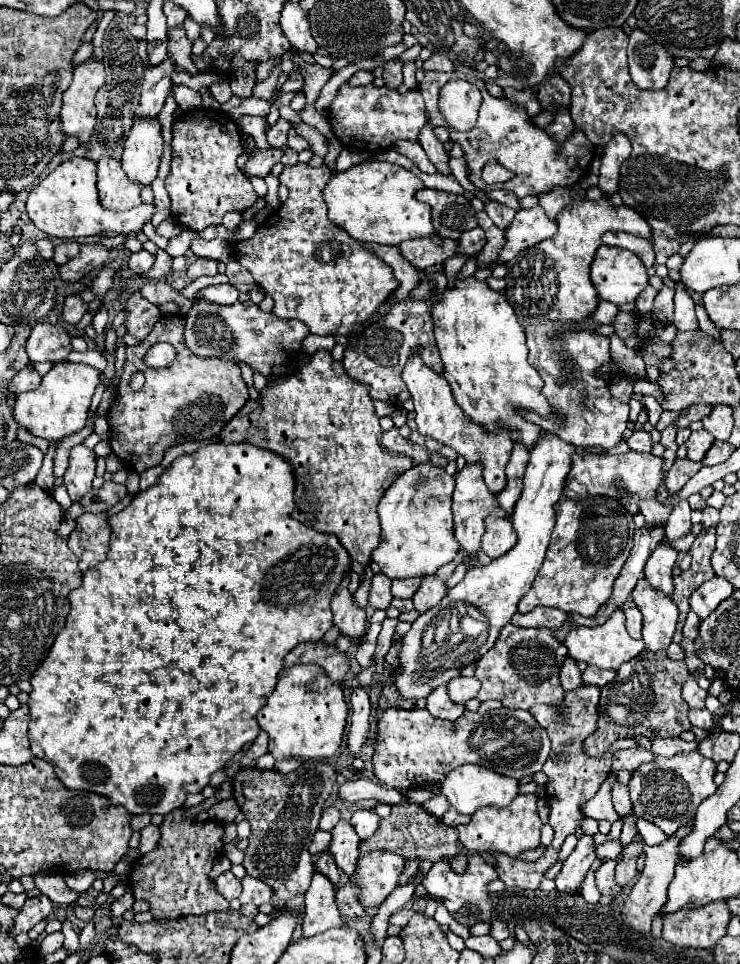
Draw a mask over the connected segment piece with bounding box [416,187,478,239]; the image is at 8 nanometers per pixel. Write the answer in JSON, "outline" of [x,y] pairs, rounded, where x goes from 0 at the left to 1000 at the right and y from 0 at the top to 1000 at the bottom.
{"outline":[[[573,194],[562,200],[562,206],[584,215],[584,229],[595,246],[622,248],[627,240],[646,235],[646,221],[627,202]]]}

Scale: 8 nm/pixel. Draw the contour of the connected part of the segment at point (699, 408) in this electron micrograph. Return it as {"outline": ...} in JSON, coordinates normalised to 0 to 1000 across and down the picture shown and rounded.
{"outline":[[[935,420],[922,426],[922,430],[914,435],[914,443],[930,443],[935,437],[951,435],[962,426],[962,420]]]}

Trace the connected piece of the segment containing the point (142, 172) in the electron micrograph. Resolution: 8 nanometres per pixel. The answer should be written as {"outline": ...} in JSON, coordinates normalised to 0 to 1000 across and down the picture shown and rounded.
{"outline":[[[186,121],[168,146],[165,175],[173,186],[203,192],[214,184],[222,144],[214,121]]]}

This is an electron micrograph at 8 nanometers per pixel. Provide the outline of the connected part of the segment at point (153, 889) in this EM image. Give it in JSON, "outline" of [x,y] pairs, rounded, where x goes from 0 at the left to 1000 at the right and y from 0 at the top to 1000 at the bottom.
{"outline":[[[249,839],[232,841],[222,854],[219,854],[219,870],[214,879],[197,887],[192,887],[176,901],[173,906],[173,920],[178,922],[184,933],[195,933],[203,939],[203,947],[208,953],[238,953],[246,949],[276,949],[284,945],[305,945],[308,935],[292,924],[289,914],[284,912],[284,901],[289,893],[300,885],[300,866],[303,866],[303,856],[295,852],[276,852],[276,854],[262,854],[259,850],[249,848]]]}

